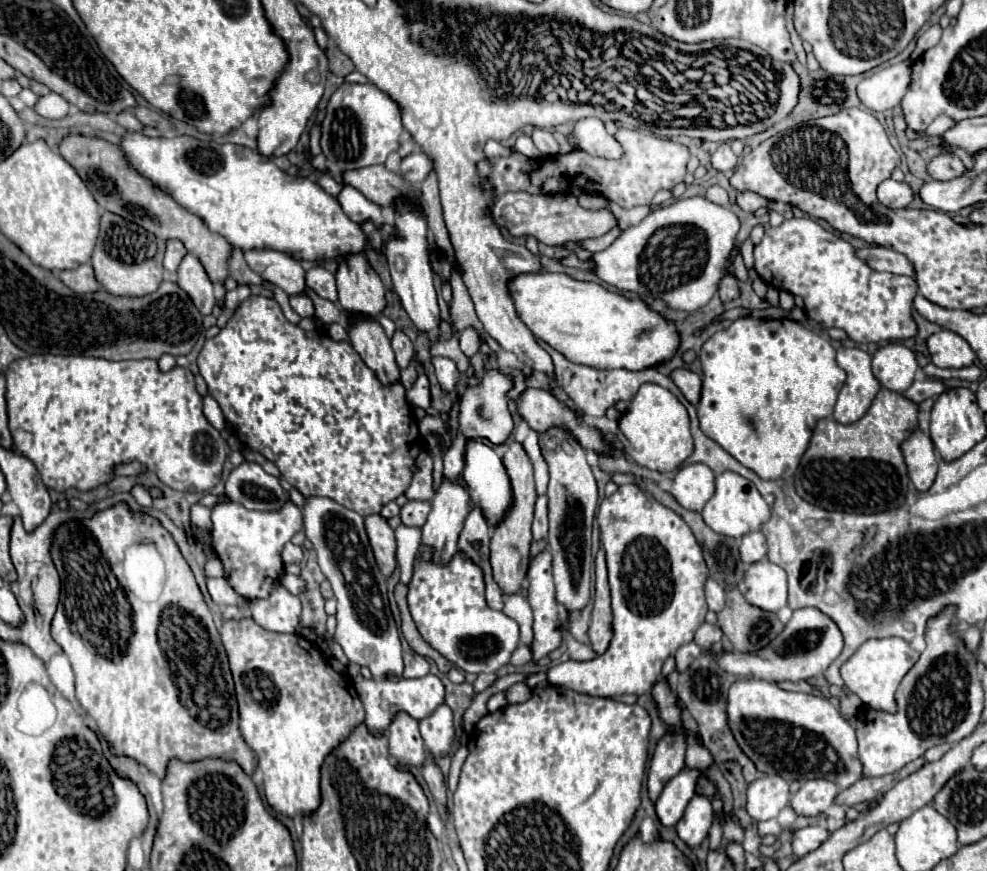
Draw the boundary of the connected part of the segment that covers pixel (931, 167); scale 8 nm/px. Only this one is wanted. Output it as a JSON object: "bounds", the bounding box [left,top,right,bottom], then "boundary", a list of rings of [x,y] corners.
{"bounds":[928,153,966,181],"boundary":[[[944,153],[944,155],[936,155],[930,163],[928,163],[928,173],[932,175],[932,179],[938,181],[948,181],[948,179],[956,179],[960,175],[964,175],[966,167],[962,165],[962,161],[952,155],[952,153]]]}

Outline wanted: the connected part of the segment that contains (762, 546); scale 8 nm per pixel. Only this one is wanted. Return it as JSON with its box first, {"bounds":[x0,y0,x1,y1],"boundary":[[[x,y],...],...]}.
{"bounds":[740,531,768,563],"boundary":[[[750,531],[748,535],[742,537],[742,543],[740,543],[740,557],[744,563],[754,563],[754,561],[760,561],[764,559],[768,553],[768,547],[766,547],[766,537],[760,533],[760,531]]]}

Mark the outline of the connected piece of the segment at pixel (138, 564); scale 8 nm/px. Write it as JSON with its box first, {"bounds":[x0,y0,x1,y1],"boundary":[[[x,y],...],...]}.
{"bounds":[52,503,258,779],"boundary":[[[120,503],[92,519],[60,525],[52,543],[52,559],[64,583],[52,621],[52,637],[72,663],[78,703],[96,721],[112,753],[138,761],[158,779],[164,779],[172,759],[190,763],[206,757],[234,761],[246,775],[252,775],[258,761],[238,731],[234,681],[220,635],[170,533],[156,519],[132,513]]]}

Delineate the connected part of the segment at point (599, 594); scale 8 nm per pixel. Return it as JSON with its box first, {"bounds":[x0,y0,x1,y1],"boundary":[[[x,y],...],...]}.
{"bounds":[590,549,612,655],"boundary":[[[602,549],[596,557],[596,595],[594,595],[594,609],[592,609],[592,623],[590,623],[590,643],[598,655],[608,649],[612,641],[612,609],[610,609],[610,587],[606,577],[606,563]]]}

